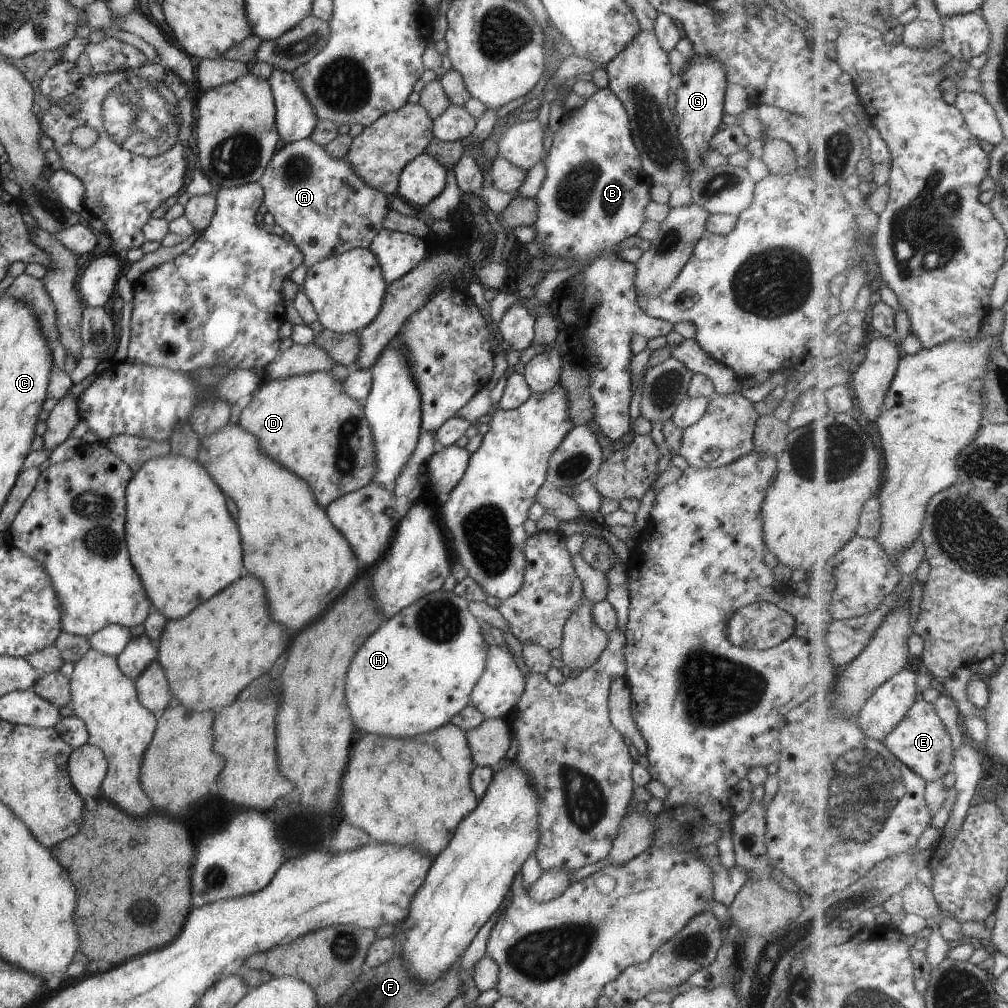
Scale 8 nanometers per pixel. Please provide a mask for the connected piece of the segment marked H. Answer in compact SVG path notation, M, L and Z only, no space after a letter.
M437 589L430 592L417 600L414 600L411 604L404 606L397 614L394 614L385 620L365 642L363 646L357 650L357 654L353 656L351 664L349 664L349 670L347 670L347 678L345 678L345 700L347 700L347 708L349 708L349 714L353 718L353 724L357 730L361 732L371 732L371 734L381 734L381 736L391 736L391 738L403 738L403 736L415 736L415 734L421 734L421 732L429 732L445 722L449 722L451 716L455 716L462 708L469 705L469 697L471 690L475 686L477 679L483 672L488 644L481 635L479 624L477 619L469 612L468 602L462 597L459 597L453 593L453 591L443 591L443 589Z

